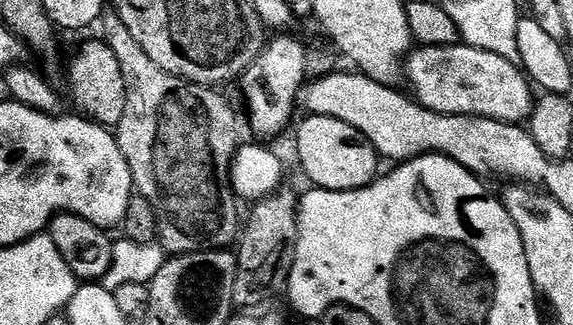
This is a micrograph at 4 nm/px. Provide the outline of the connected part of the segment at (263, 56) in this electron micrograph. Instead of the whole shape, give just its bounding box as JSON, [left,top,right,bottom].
[239,33,306,140]

